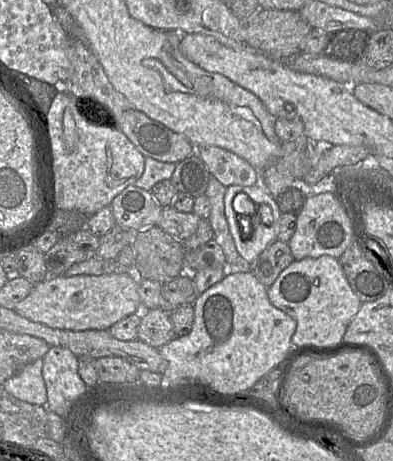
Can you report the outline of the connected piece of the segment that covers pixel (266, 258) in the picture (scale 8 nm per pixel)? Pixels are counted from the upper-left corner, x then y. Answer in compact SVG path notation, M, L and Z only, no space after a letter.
M274 241L250 265L250 272L267 288L293 261L288 242Z

